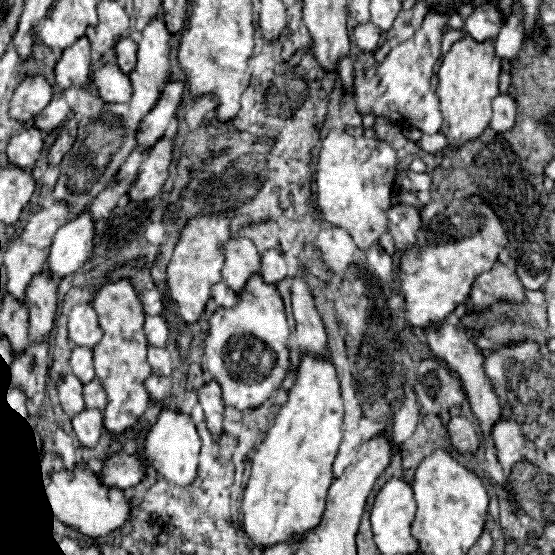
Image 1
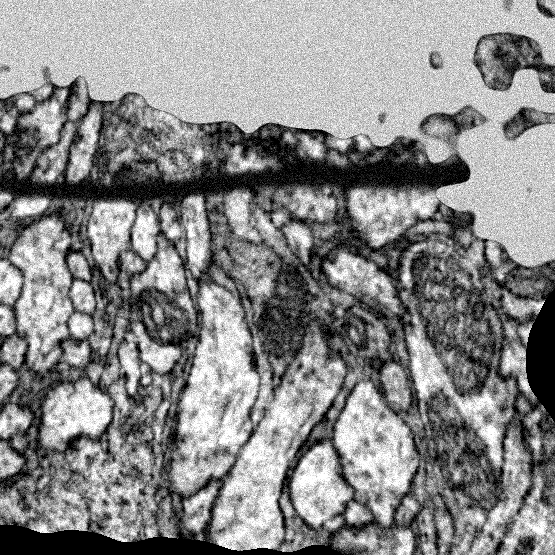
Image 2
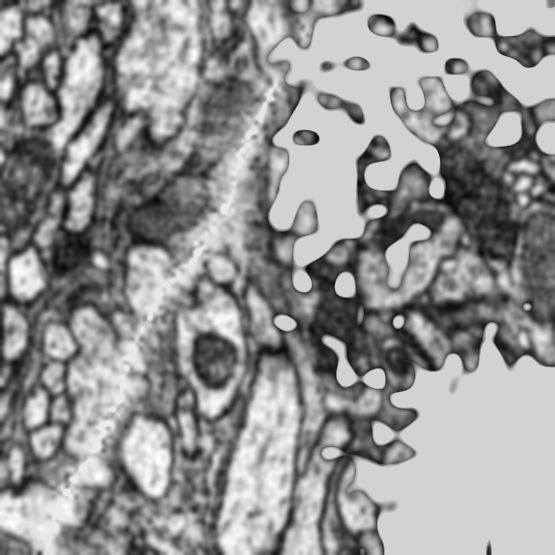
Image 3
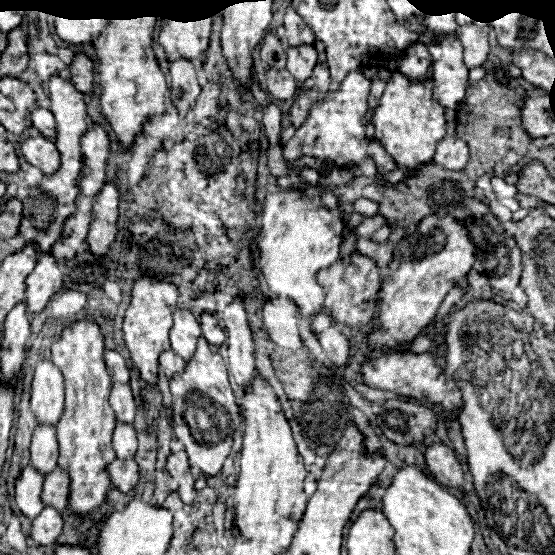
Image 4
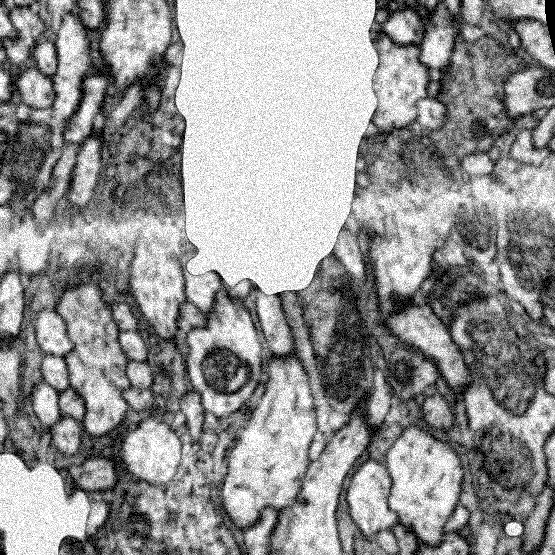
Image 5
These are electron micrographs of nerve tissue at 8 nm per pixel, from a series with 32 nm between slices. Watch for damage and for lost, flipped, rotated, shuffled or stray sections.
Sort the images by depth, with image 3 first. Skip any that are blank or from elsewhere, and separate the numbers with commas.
3, 1, 5, 4, 2

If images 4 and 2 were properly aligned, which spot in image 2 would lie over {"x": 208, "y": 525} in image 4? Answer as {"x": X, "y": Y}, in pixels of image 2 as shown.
{"x": 145, "y": 428}

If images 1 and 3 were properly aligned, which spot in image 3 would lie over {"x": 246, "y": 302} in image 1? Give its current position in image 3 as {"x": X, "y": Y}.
{"x": 202, "y": 301}

